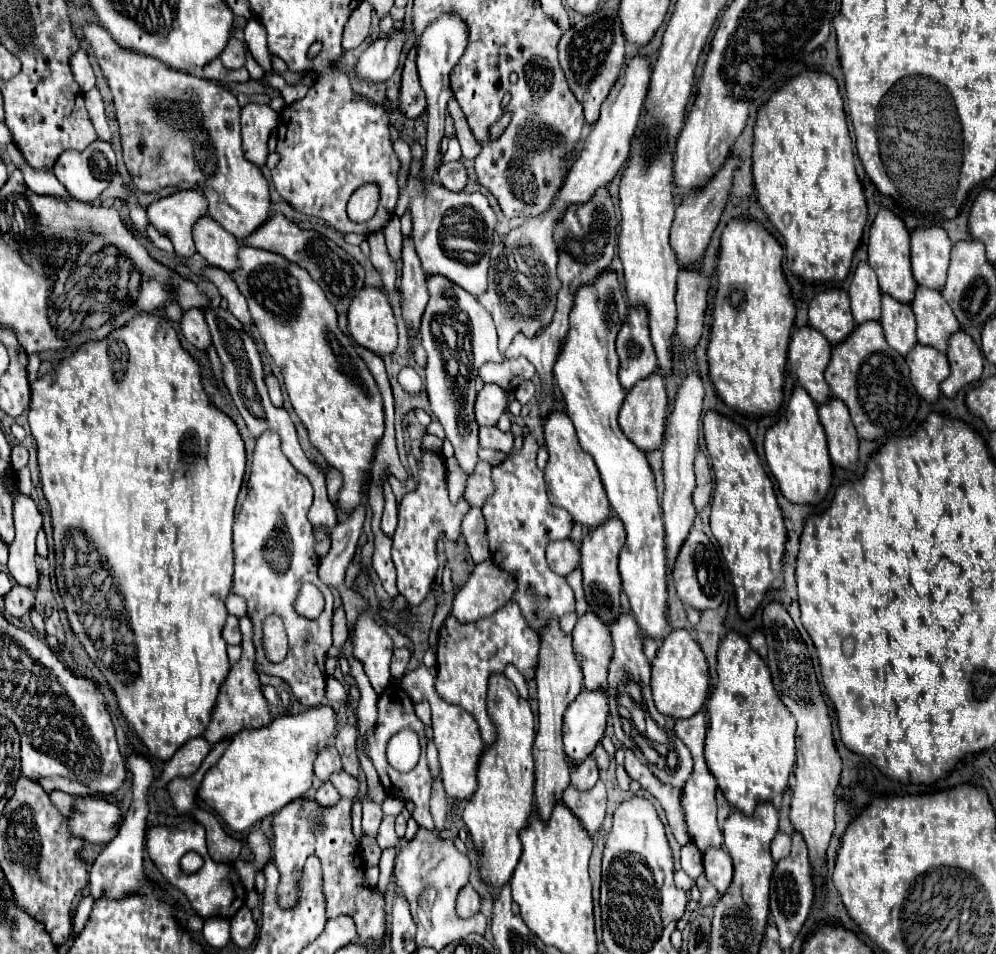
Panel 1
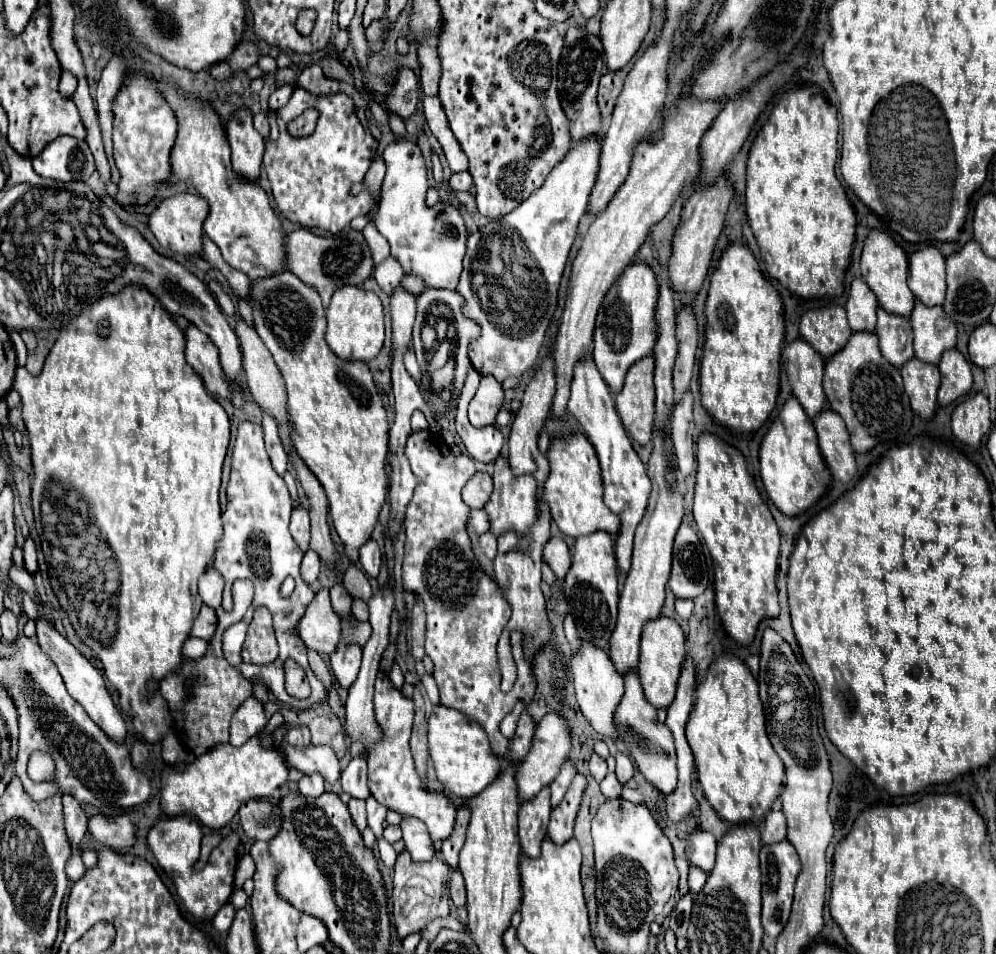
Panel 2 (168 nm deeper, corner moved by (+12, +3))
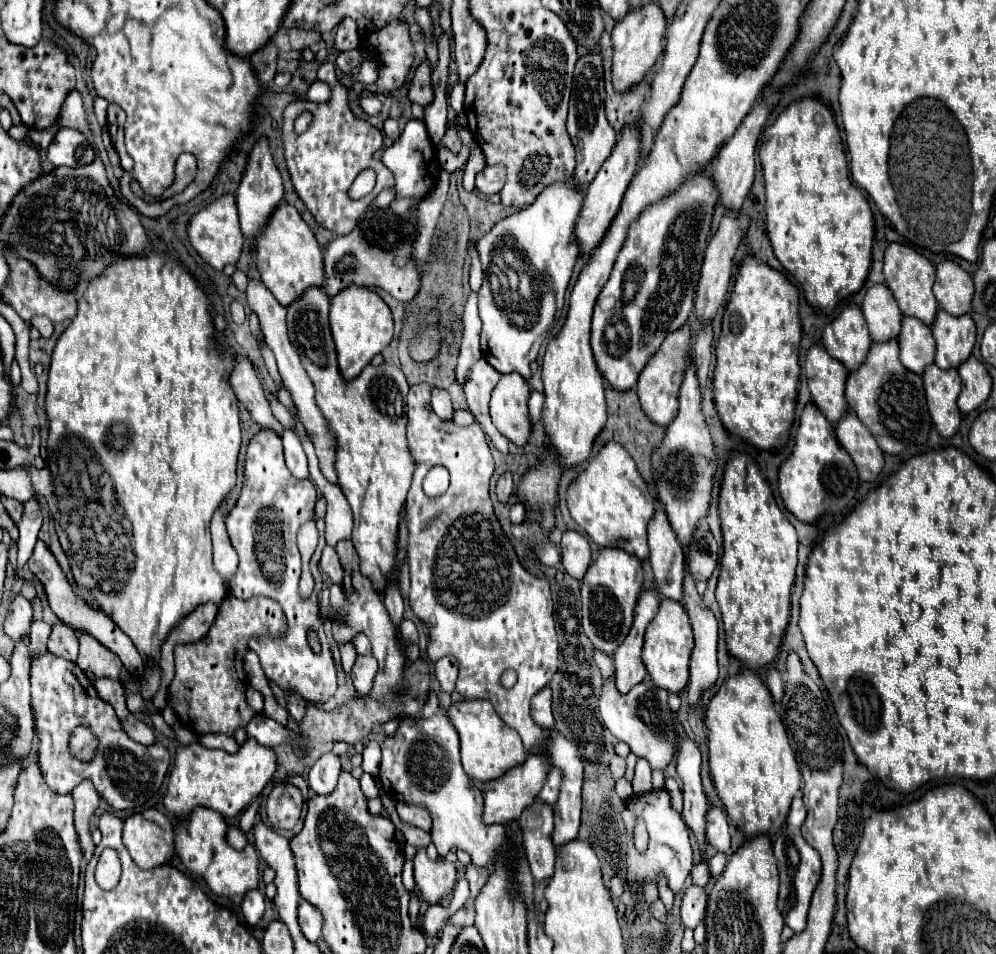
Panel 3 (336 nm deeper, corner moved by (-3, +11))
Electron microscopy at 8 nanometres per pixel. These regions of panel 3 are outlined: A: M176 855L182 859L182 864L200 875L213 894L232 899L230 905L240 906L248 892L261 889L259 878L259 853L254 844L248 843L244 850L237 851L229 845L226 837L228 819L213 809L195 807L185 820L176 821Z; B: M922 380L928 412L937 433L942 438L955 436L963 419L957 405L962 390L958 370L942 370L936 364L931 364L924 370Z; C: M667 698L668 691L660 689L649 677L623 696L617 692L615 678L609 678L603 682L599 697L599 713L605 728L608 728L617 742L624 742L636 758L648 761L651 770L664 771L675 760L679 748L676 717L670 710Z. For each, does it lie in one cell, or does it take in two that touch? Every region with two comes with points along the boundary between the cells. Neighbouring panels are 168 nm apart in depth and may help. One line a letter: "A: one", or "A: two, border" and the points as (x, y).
A: one
B: one
C: one

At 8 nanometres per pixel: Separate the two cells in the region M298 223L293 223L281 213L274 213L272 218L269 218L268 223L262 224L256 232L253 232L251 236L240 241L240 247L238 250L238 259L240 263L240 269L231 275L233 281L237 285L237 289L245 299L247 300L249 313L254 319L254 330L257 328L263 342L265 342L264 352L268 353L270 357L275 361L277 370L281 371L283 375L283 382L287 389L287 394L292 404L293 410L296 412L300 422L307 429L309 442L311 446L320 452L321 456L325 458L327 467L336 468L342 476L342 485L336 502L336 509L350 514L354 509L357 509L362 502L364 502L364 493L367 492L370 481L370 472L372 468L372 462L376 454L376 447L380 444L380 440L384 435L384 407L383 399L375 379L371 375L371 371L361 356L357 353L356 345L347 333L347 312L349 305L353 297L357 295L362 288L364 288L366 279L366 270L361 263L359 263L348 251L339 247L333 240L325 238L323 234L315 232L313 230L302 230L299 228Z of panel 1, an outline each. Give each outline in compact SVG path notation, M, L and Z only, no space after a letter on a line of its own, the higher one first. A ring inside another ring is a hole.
M274 213L268 223L262 224L251 236L240 241L240 245L260 248L277 254L298 266L302 266L317 282L331 305L338 314L338 326L342 332L347 330L347 312L353 297L364 288L366 270L348 251L339 247L333 240L313 230L302 230L298 223L293 223L281 213Z
M242 245L238 250L238 259L240 269L231 277L247 300L249 313L254 319L253 328L259 330L267 348L264 352L275 361L277 370L283 375L290 403L307 429L311 446L325 458L327 467L340 472L342 485L335 505L336 509L350 514L364 502L376 447L384 435L383 399L377 383L368 365L357 353L352 339L339 328L335 307L305 268L277 254Z

